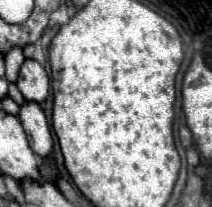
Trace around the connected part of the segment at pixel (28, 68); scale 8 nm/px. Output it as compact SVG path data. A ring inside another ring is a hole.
M27 59L19 71L17 87L23 93L25 101L43 103L49 95L49 77L47 77L43 65L39 65L33 59Z

